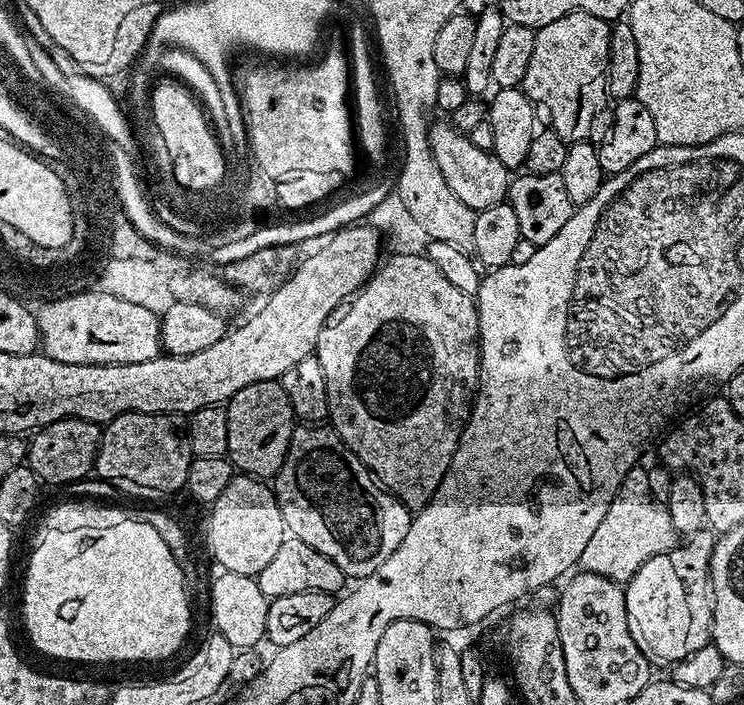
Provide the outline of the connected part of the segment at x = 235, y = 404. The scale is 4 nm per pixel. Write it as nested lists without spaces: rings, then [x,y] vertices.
[[[267,380],[246,386],[246,390],[238,390],[238,394],[227,401],[226,411],[230,422],[230,442],[226,455],[233,469],[253,478],[275,477],[284,465],[294,427],[292,407],[279,383]]]

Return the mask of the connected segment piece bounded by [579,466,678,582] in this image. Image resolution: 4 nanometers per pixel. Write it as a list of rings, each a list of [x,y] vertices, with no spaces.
[[[637,466],[631,468],[626,478],[620,483],[616,497],[610,502],[602,522],[598,522],[598,530],[590,538],[586,550],[582,550],[579,567],[586,572],[602,574],[602,578],[610,578],[617,582],[627,582],[639,570],[644,562],[656,555],[665,555],[678,544],[678,533],[674,530],[674,522],[670,522],[670,514],[665,505],[659,504],[652,496],[650,482],[648,481],[648,468]]]

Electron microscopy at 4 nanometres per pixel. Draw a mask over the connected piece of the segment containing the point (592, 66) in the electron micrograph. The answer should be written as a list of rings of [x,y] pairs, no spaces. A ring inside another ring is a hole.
[[[571,12],[550,26],[535,29],[534,55],[522,85],[538,109],[548,119],[547,127],[569,142],[587,140],[600,142],[607,137],[612,124],[612,108],[606,87],[608,51],[610,50],[609,21],[594,18],[594,14]]]

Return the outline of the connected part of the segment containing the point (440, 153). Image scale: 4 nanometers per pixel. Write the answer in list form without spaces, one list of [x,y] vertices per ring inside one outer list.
[[[433,123],[428,130],[428,148],[434,154],[434,162],[438,162],[438,170],[442,170],[442,178],[446,178],[446,186],[454,194],[454,198],[466,202],[474,211],[481,212],[495,204],[505,203],[510,183],[510,169],[502,166],[491,152],[478,150],[474,142],[466,134],[461,134],[451,123]]]

